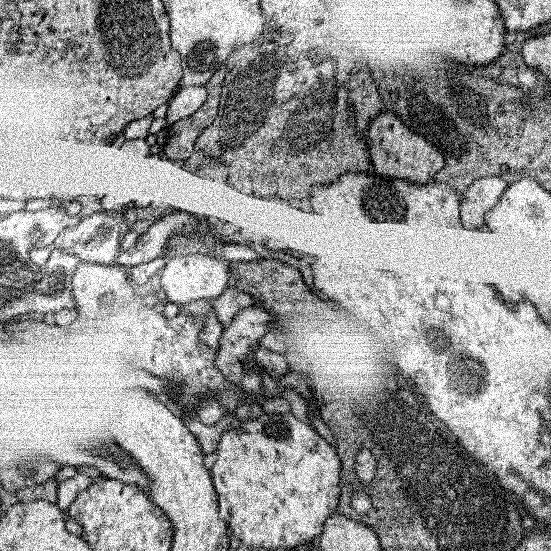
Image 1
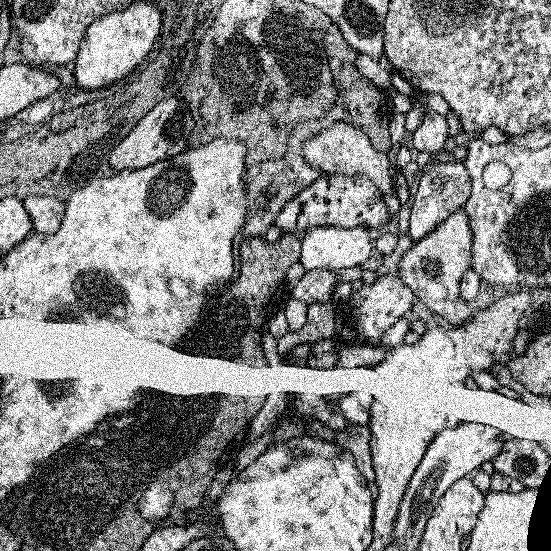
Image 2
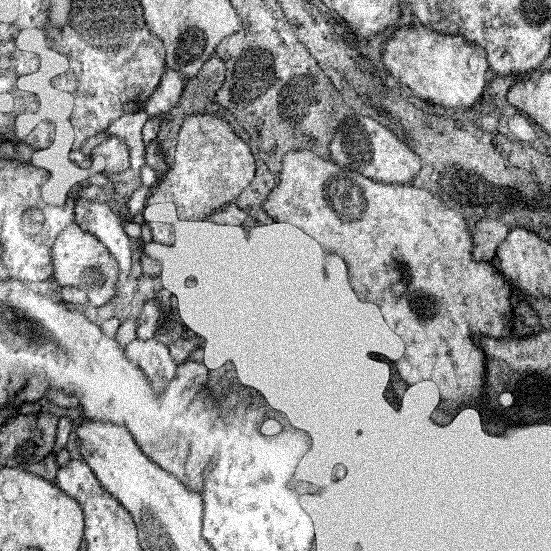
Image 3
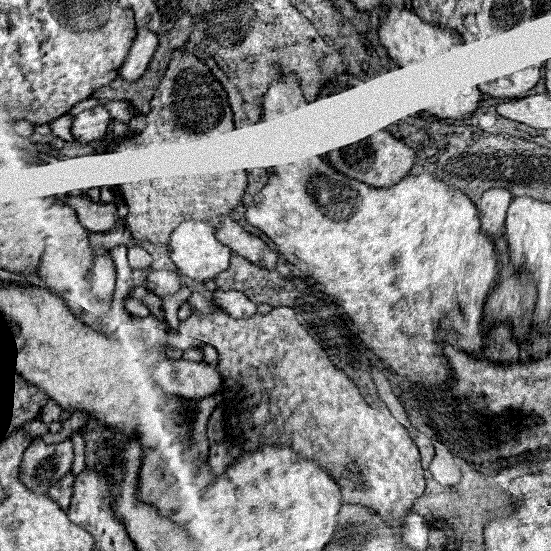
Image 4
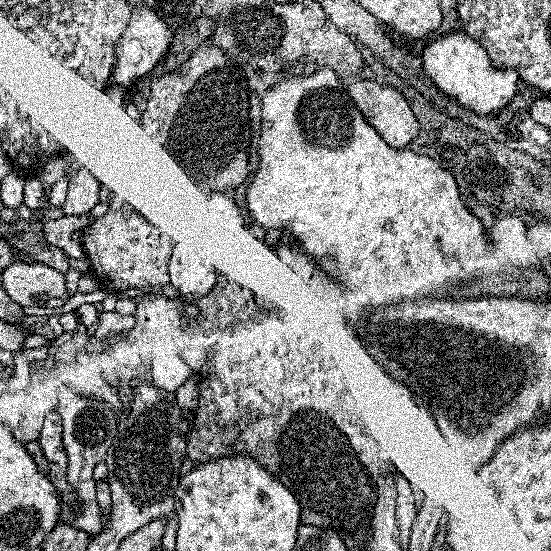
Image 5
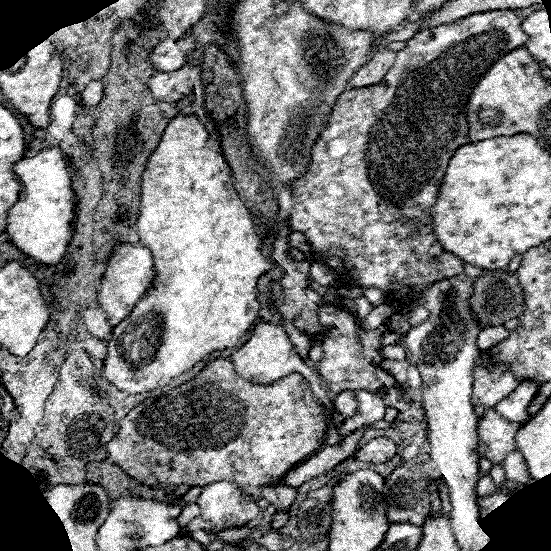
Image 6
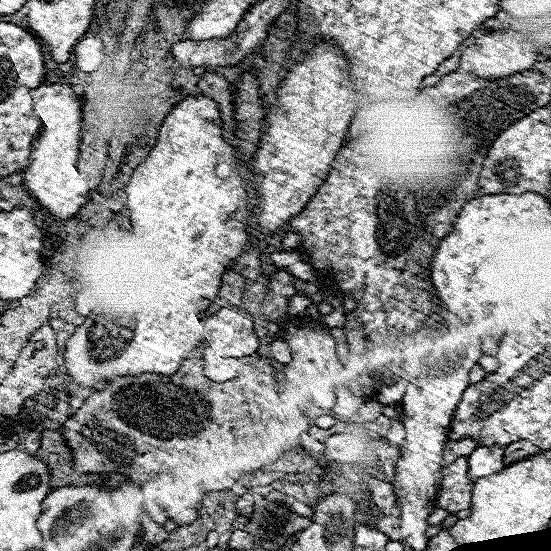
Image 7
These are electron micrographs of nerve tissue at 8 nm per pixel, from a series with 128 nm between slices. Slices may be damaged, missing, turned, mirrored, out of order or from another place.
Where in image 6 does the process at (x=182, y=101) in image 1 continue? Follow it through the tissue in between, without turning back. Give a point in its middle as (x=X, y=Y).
(x=133, y=524)

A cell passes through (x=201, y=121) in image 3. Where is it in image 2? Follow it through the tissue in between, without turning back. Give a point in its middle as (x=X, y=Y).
(x=342, y=150)

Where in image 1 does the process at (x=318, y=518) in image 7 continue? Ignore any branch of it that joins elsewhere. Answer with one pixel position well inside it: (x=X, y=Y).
(x=101, y=290)

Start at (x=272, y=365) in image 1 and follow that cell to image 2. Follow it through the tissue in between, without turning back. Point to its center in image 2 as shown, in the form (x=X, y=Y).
(x=295, y=316)

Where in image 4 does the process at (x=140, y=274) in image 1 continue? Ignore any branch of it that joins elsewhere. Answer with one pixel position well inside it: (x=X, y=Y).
(x=139, y=258)

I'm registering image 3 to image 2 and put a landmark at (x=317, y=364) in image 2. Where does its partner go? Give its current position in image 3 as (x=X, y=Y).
(x=216, y=377)

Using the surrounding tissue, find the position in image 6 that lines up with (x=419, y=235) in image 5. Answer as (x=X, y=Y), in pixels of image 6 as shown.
(x=208, y=167)

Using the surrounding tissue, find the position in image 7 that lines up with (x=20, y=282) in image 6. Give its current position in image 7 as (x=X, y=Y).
(x=19, y=233)

